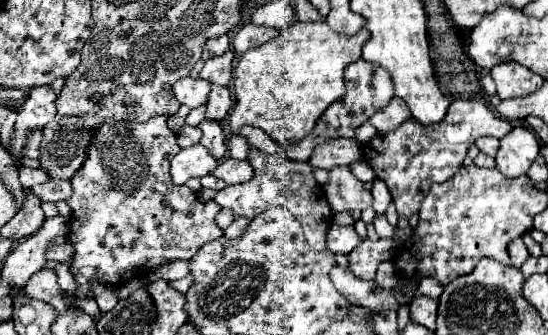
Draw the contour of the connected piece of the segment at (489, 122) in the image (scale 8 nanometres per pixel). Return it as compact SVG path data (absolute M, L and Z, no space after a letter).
M454 99L442 123L422 127L418 121L408 119L398 129L374 135L366 149L362 149L362 161L366 161L378 179L382 179L392 195L400 217L410 219L418 213L422 199L430 191L432 183L448 181L462 165L468 147L482 135L504 137L512 131L512 123L500 119L486 103L476 99Z

